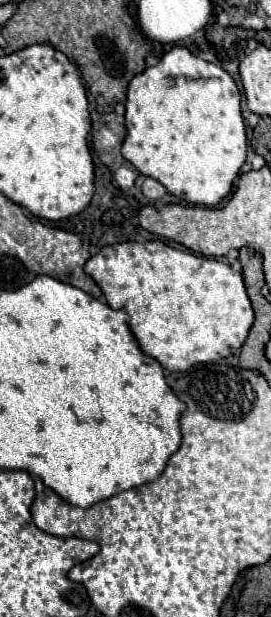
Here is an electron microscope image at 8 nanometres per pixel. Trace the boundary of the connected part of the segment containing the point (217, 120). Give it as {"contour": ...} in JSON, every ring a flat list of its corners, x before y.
{"contour":[[174,46,170,52,166,52,160,58,160,62,156,66,148,66,142,74,136,74,128,84,128,98,126,98,126,130,128,130,128,134,126,134,126,140,122,144,122,156,130,164,134,164,144,176,150,176,150,178,158,180,160,184,164,184,166,190,170,194,178,196,182,202,196,204,196,206,216,206,226,194,230,194,232,182,238,176,238,172,246,160,246,128,244,128,244,120,242,120,242,112,240,112,240,100,242,100,240,90,226,70,222,70,216,64,200,60,198,56,194,56,184,46]]}

